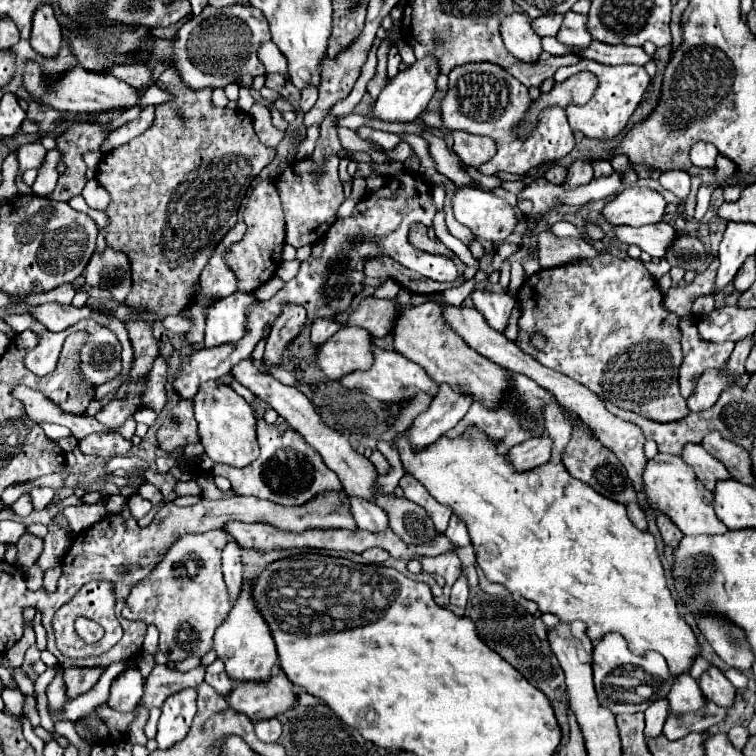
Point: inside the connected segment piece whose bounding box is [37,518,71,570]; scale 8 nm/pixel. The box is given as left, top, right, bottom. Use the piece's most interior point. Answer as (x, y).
(56, 542)

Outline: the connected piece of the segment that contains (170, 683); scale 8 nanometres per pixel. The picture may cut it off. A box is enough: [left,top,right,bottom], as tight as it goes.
[141,664,205,708]

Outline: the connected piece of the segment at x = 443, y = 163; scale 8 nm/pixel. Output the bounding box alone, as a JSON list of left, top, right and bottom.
[419,130,477,186]

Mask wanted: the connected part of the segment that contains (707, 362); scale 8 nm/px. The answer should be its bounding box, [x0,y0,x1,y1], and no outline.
[679,316,733,398]

